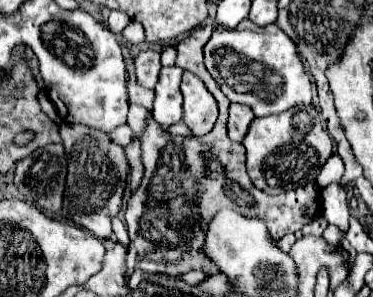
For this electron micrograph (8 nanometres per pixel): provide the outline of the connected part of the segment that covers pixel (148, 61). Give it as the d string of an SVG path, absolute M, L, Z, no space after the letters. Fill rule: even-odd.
M140 51L134 59L134 73L136 73L136 81L146 87L146 89L154 89L156 81L158 81L158 73L160 73L162 65L160 65L160 53L156 51Z

